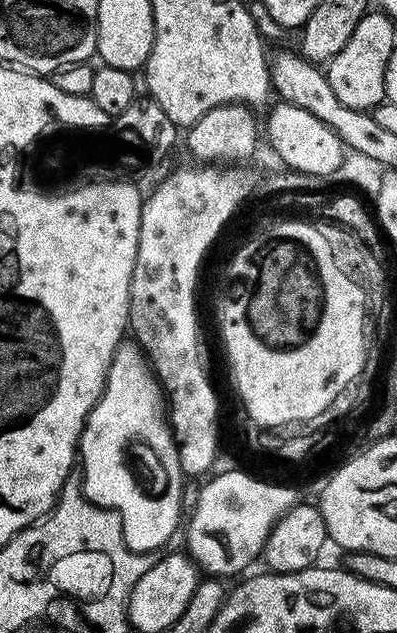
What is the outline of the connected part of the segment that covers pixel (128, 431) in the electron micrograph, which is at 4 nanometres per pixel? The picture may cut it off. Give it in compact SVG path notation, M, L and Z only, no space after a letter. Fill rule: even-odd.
M122 340L121 346L115 351L113 365L109 368L109 374L105 380L105 390L101 392L101 398L97 400L97 406L90 411L88 420L85 421L85 430L81 433L79 442L79 465L85 468L83 472L83 488L85 498L93 505L98 505L104 509L114 509L121 518L128 518L128 513L132 511L133 505L141 508L141 513L145 517L157 517L157 521L167 528L173 529L181 521L181 460L177 454L177 443L173 440L173 430L167 420L167 405L163 400L163 390L161 382L157 380L157 374L153 372L152 365L149 364L148 357L141 352L140 345L132 340ZM129 441L146 441L153 448L155 456L161 460L161 465L165 468L165 473L169 476L169 486L165 489L162 497L152 497L149 493L141 490L139 482L133 478L133 473L129 470L129 465L125 462L125 448Z

